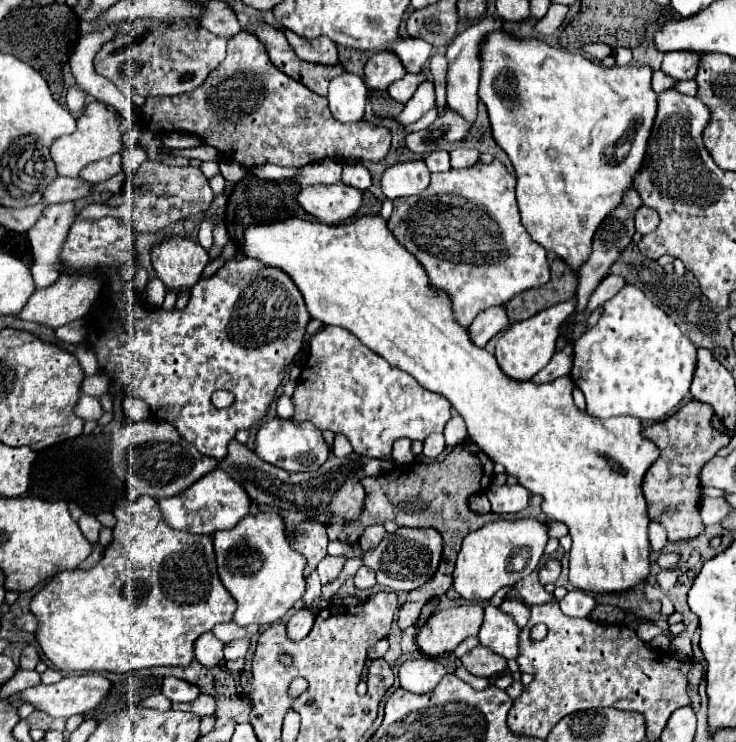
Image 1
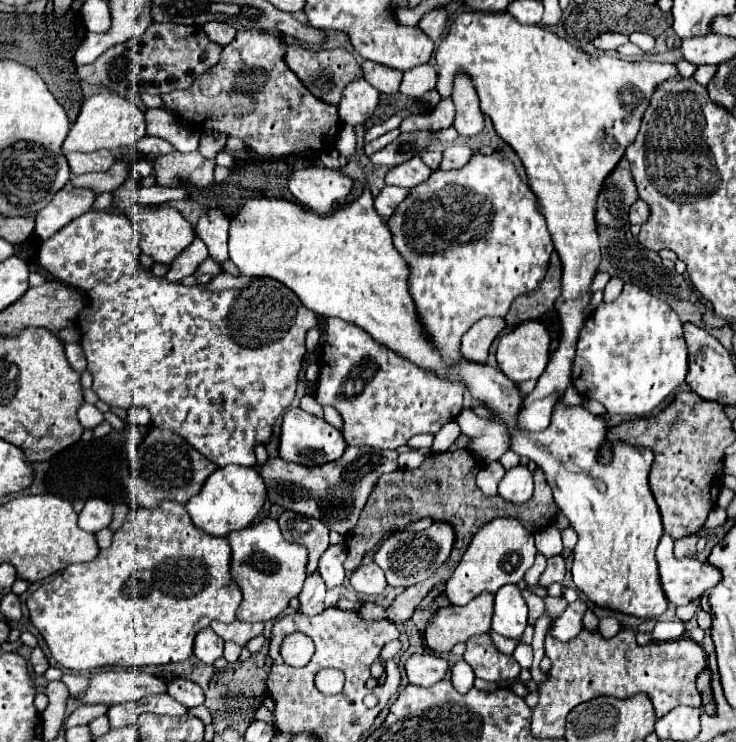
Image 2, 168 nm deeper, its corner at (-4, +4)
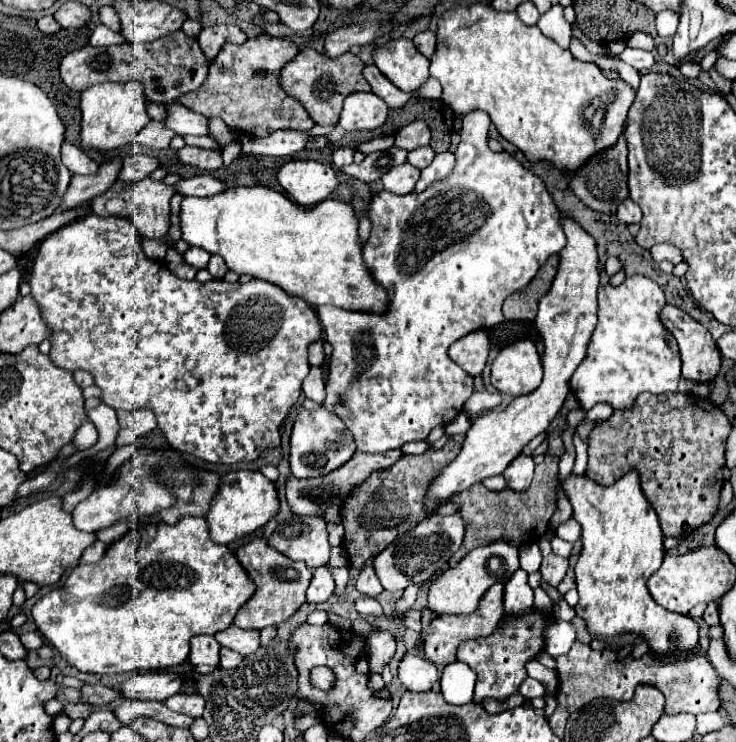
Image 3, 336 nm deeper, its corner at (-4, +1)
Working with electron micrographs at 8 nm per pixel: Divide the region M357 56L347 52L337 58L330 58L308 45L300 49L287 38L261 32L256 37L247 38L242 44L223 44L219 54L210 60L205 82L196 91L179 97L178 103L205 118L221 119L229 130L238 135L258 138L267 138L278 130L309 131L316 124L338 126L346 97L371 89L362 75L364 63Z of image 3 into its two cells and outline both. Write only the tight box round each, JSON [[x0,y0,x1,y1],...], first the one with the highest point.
[[178,32,316,138],[281,45,371,126]]

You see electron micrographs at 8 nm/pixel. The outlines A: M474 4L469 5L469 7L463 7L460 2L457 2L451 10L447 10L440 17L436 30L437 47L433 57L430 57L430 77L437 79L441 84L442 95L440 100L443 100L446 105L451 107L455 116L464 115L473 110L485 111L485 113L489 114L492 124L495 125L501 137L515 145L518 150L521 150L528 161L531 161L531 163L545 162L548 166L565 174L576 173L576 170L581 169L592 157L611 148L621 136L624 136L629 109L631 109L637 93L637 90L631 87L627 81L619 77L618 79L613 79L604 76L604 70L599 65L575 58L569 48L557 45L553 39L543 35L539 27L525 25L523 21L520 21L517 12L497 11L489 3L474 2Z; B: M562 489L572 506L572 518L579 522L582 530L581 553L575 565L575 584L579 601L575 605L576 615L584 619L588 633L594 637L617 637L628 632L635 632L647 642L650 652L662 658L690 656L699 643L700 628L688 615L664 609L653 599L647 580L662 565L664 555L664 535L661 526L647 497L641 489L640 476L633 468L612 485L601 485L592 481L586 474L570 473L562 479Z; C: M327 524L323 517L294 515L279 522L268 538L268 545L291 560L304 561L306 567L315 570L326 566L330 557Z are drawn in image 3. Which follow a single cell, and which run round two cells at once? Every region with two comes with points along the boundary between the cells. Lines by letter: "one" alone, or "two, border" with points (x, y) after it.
A: one
B: one
C: one

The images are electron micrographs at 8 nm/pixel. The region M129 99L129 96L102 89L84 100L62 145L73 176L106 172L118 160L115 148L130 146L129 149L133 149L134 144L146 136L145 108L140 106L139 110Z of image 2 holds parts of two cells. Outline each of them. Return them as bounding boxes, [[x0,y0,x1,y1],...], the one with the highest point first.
[[63,89,146,153],[64,150,118,176]]

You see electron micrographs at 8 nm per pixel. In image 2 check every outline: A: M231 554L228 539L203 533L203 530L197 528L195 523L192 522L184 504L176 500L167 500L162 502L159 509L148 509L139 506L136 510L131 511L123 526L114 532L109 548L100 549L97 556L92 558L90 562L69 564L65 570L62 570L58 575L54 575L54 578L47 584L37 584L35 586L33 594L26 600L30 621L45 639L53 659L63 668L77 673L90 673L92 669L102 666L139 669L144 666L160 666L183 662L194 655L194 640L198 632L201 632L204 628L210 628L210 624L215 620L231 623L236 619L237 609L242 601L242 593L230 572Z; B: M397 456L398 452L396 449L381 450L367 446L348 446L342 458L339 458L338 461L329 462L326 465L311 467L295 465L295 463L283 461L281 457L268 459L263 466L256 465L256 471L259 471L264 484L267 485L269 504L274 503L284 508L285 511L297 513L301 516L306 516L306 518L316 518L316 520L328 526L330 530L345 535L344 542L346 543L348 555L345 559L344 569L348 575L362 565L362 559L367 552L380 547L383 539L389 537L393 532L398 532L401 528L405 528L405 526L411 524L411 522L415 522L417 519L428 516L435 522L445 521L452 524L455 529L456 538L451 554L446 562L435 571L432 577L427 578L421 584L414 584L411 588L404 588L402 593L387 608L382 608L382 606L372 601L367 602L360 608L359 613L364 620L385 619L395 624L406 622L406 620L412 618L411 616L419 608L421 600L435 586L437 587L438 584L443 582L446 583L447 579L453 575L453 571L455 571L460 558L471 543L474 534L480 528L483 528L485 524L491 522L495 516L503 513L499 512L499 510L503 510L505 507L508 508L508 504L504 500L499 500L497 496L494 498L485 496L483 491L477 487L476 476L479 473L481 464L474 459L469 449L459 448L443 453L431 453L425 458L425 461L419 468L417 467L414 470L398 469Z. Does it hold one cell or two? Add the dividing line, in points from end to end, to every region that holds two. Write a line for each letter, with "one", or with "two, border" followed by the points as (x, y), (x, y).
A: one
B: two, border (397, 469), (395, 468), (390, 472), (384, 473), (374, 483), (356, 523), (345, 535)

